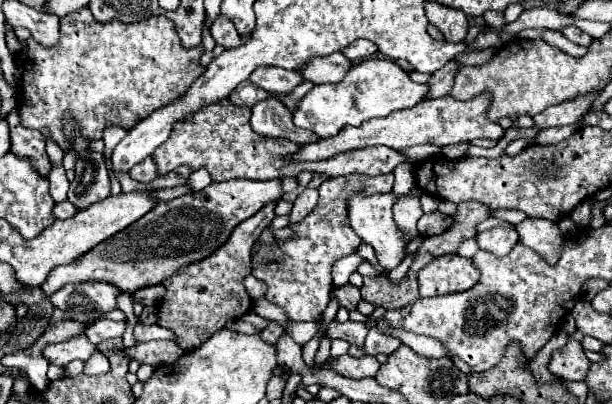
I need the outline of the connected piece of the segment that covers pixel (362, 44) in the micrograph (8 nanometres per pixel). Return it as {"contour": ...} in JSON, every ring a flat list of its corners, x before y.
{"contour":[[359,39,359,41,353,41,349,47,345,47,343,49,343,55,345,57,349,57,351,61,365,61,365,59,369,59,369,57,373,57,377,53,377,47,375,47,375,43,371,43,371,41,365,41,365,39]]}

